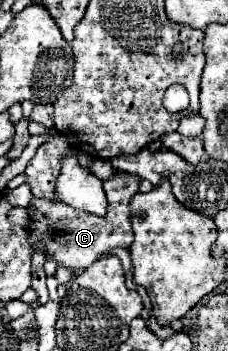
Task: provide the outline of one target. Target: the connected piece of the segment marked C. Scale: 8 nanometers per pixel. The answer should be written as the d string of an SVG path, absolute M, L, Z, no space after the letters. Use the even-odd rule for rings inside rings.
M118 173L112 179L104 181L104 191L108 197L108 215L106 217L96 217L88 215L84 211L76 211L64 203L48 203L48 199L32 199L28 205L28 215L30 215L30 241L36 249L46 251L46 255L54 255L58 265L70 267L74 271L84 271L90 267L102 253L108 253L114 247L128 249L134 235L132 235L132 225L130 225L130 199L136 195L140 189L140 177L138 175L128 175L128 173ZM54 241L62 241L62 247L56 247Z

